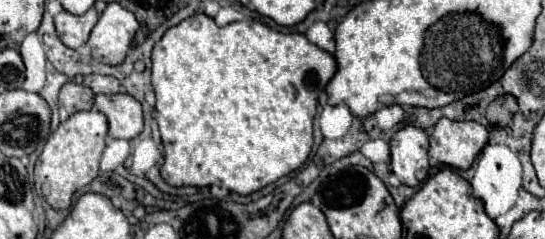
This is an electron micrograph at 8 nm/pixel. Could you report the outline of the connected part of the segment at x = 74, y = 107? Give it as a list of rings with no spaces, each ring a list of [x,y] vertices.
[[[66,82],[60,90],[60,106],[68,110],[68,114],[76,114],[80,110],[90,110],[94,106],[94,92],[84,84]]]

